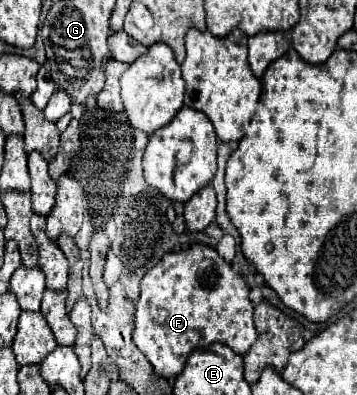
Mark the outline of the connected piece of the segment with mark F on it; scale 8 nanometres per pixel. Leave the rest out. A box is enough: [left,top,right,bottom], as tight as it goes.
[132,245,258,379]

